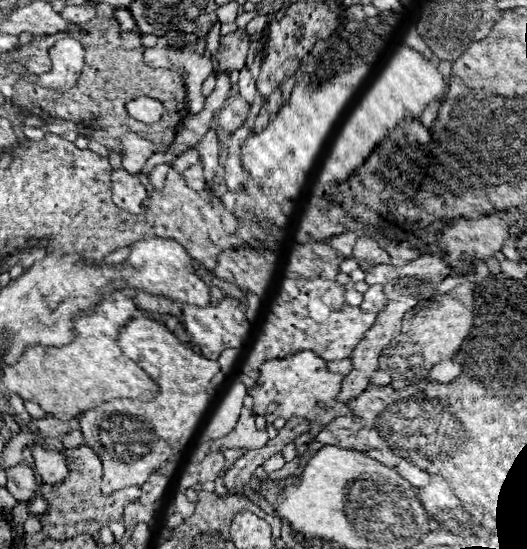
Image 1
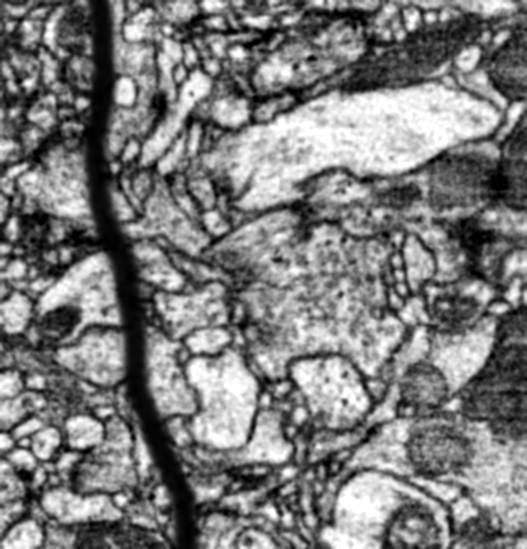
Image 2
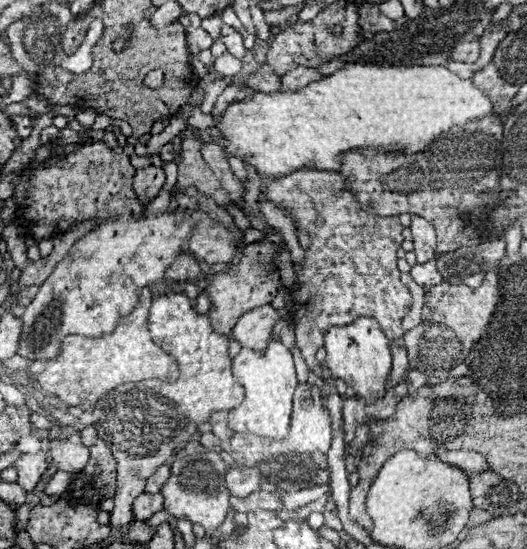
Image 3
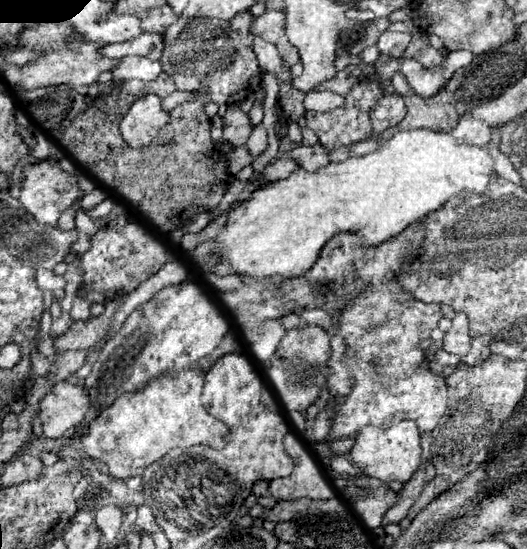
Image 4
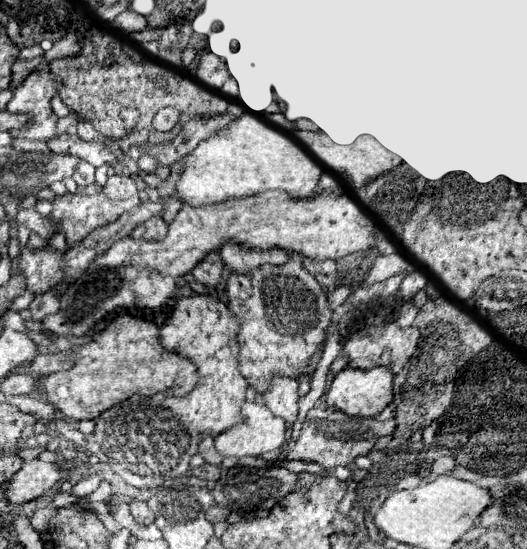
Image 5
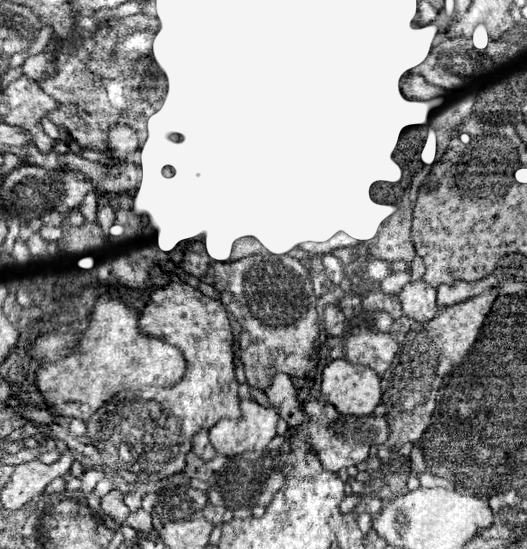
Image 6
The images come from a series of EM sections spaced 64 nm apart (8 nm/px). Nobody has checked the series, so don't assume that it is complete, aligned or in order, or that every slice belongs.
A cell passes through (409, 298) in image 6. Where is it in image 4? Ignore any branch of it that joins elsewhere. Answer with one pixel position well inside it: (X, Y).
(457, 341)

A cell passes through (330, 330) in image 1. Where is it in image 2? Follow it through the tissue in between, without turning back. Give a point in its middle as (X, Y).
(320, 294)

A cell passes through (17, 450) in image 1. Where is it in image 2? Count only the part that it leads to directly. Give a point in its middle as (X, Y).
(32, 424)

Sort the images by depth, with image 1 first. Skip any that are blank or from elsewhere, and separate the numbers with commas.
1, 2, 3, 4, 5, 6

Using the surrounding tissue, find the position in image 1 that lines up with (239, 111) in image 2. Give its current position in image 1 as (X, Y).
(249, 113)

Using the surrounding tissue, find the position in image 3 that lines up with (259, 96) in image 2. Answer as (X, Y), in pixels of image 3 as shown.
(273, 73)

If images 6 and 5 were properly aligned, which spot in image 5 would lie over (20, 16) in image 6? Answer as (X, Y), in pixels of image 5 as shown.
(53, 2)

